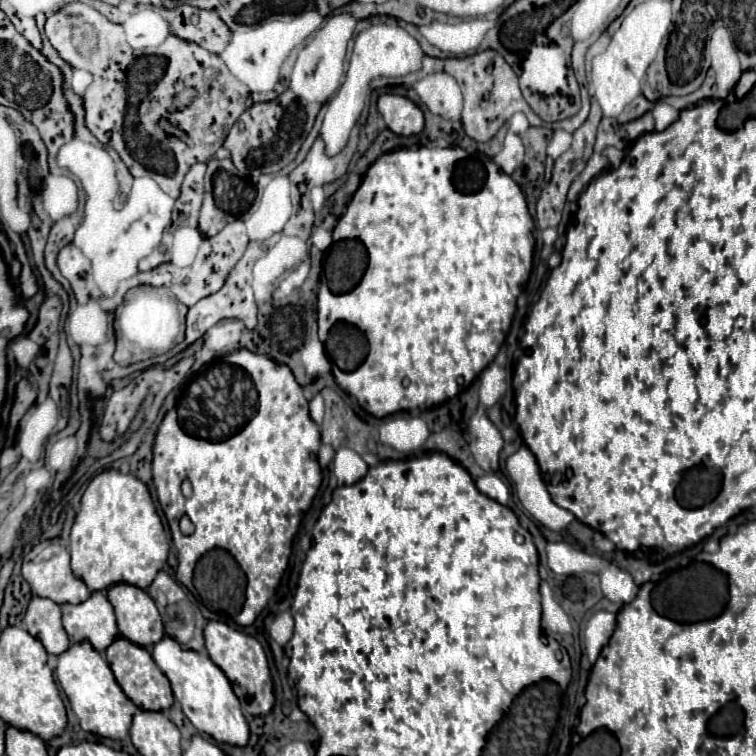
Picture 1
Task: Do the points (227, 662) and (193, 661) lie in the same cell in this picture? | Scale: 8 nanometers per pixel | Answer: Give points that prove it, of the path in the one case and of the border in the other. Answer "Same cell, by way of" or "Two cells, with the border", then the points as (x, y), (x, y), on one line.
Two cells, with the border (205, 651), (209, 655), (210, 660), (224, 672), (232, 683), (232, 688), (240, 701), (241, 709), (248, 717)

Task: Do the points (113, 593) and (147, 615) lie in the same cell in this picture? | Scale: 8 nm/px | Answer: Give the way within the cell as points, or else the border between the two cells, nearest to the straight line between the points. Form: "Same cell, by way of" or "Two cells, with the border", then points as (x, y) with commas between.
Same cell, by way of (135, 610)

